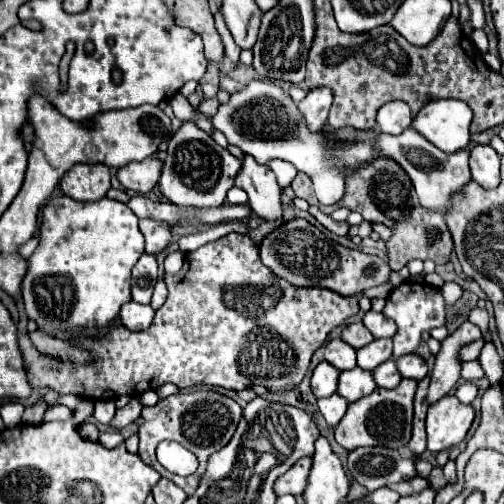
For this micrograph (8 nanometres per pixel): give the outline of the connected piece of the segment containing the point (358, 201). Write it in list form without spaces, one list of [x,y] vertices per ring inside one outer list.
[[[379,158],[379,160],[371,162],[369,166],[365,166],[361,172],[357,172],[355,176],[347,178],[345,196],[335,206],[319,204],[319,200],[313,194],[313,184],[311,184],[309,176],[305,176],[301,172],[295,176],[291,188],[297,198],[303,198],[309,204],[315,204],[325,214],[331,214],[335,208],[345,206],[349,210],[359,212],[363,216],[363,220],[367,220],[371,224],[381,222],[381,224],[389,226],[393,236],[387,240],[387,256],[389,256],[389,266],[393,270],[401,270],[407,262],[411,262],[415,258],[433,260],[435,264],[449,262],[449,256],[453,252],[453,240],[451,240],[449,228],[445,224],[445,218],[441,214],[429,214],[427,208],[421,208],[411,180],[403,172],[403,168],[399,168],[393,160]]]

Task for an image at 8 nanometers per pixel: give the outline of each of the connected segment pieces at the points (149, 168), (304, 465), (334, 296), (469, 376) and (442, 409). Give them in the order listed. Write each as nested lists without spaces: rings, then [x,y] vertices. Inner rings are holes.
[[[149,156],[141,162],[129,162],[127,166],[119,168],[117,178],[127,190],[133,190],[137,194],[147,194],[155,188],[161,166],[163,166],[161,160],[157,160],[155,156]]]
[[[311,458],[297,460],[297,464],[293,464],[293,468],[289,468],[289,472],[285,472],[283,476],[279,476],[275,480],[273,490],[277,492],[277,496],[303,494],[305,484],[307,484],[307,476],[309,476],[309,468],[311,468]]]
[[[227,234],[225,238],[217,240],[217,242],[209,242],[201,248],[197,248],[195,252],[189,252],[187,258],[185,258],[185,264],[181,268],[179,274],[163,274],[163,280],[167,284],[167,290],[169,290],[169,296],[167,296],[167,302],[157,310],[155,314],[155,320],[153,324],[143,330],[143,332],[133,332],[121,326],[121,324],[115,324],[109,328],[106,335],[89,337],[79,335],[75,337],[69,337],[68,341],[81,347],[83,350],[87,350],[91,354],[91,364],[77,364],[77,362],[63,362],[59,360],[57,356],[47,356],[47,354],[41,354],[29,340],[29,336],[19,336],[19,346],[21,346],[21,352],[23,352],[23,360],[25,360],[25,366],[27,366],[27,374],[29,374],[29,380],[35,388],[53,388],[55,392],[59,394],[75,394],[75,396],[81,396],[81,398],[89,398],[89,400],[115,400],[117,396],[139,396],[147,390],[157,390],[159,386],[167,384],[167,382],[173,382],[175,386],[179,388],[191,388],[191,386],[197,386],[197,384],[207,384],[207,386],[221,386],[221,388],[227,388],[227,390],[245,390],[245,388],[251,388],[255,384],[263,384],[269,392],[289,392],[293,390],[305,376],[307,368],[309,368],[309,362],[311,362],[311,356],[313,352],[327,340],[327,334],[337,328],[341,322],[345,322],[347,318],[355,316],[359,312],[359,296],[341,296],[333,290],[325,290],[325,288],[299,288],[299,286],[293,286],[289,282],[285,282],[283,278],[277,278],[259,258],[259,246],[249,238],[249,236],[243,236],[243,234]]]
[[[471,360],[471,362],[464,362],[461,369],[461,378],[464,380],[477,380],[483,378],[485,372],[479,364],[479,360]]]
[[[449,394],[429,406],[427,410],[427,450],[437,454],[445,448],[457,446],[469,432],[475,410]]]

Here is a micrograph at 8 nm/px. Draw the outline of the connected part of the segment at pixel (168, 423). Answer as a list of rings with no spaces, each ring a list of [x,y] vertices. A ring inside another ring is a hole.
[[[205,390],[189,392],[189,394],[179,392],[175,396],[159,400],[155,406],[145,406],[141,412],[141,418],[145,420],[137,432],[139,434],[139,456],[141,456],[141,460],[145,464],[149,464],[151,468],[155,468],[163,478],[169,478],[171,482],[181,486],[191,496],[199,486],[199,480],[207,468],[209,456],[213,452],[221,450],[231,440],[231,436],[235,434],[235,428],[241,420],[241,406],[235,400],[231,400],[223,394],[217,394],[217,392],[205,392]],[[161,440],[175,440],[181,446],[185,446],[187,450],[191,450],[199,460],[197,472],[191,476],[185,476],[185,478],[167,472],[155,458],[155,448]]]

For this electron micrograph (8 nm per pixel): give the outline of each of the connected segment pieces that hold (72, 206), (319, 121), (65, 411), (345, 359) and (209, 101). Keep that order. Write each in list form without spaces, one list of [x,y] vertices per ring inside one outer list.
[[[51,198],[41,214],[39,246],[21,284],[27,316],[51,336],[73,326],[111,326],[121,304],[131,300],[131,268],[145,252],[137,222],[127,204],[111,198],[97,202]]]
[[[313,88],[307,92],[307,96],[299,102],[299,110],[305,116],[311,130],[321,130],[327,124],[327,114],[333,104],[333,92],[331,88]]]
[[[51,406],[47,412],[45,412],[45,422],[51,422],[51,420],[69,420],[71,418],[71,410],[67,406]]]
[[[335,338],[325,346],[325,360],[331,362],[339,370],[351,370],[357,366],[355,348],[343,342],[341,338]]]
[[[205,98],[205,100],[199,102],[197,110],[199,110],[201,114],[205,114],[205,116],[213,116],[213,114],[217,112],[217,106],[219,106],[219,100],[217,100],[217,98]]]

